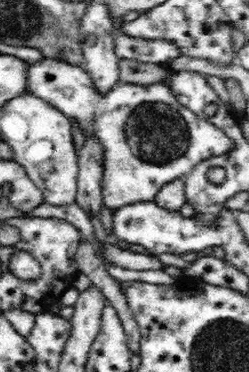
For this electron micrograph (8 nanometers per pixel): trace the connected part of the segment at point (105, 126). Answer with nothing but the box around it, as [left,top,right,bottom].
[26,57,231,211]

